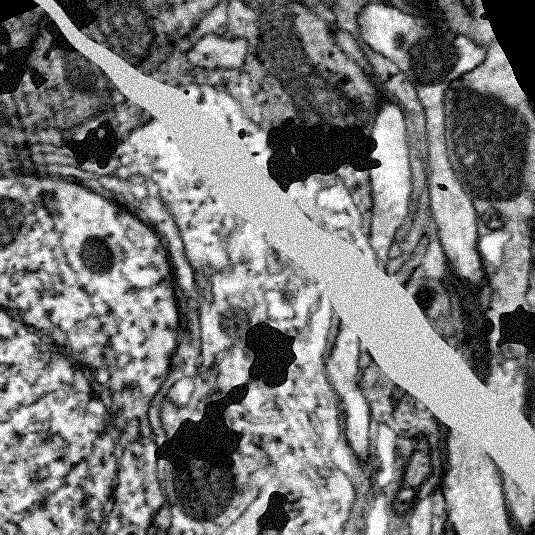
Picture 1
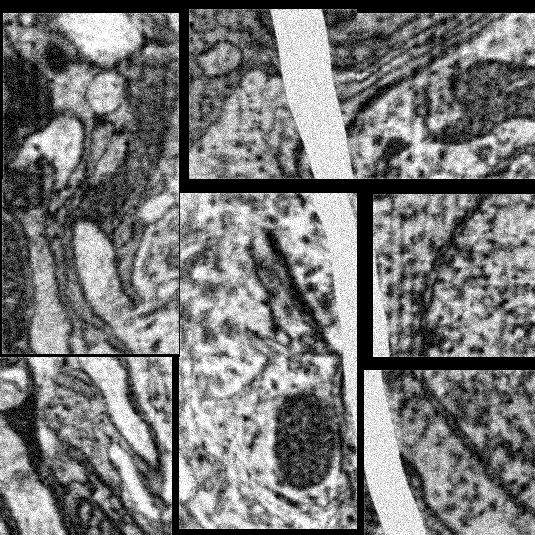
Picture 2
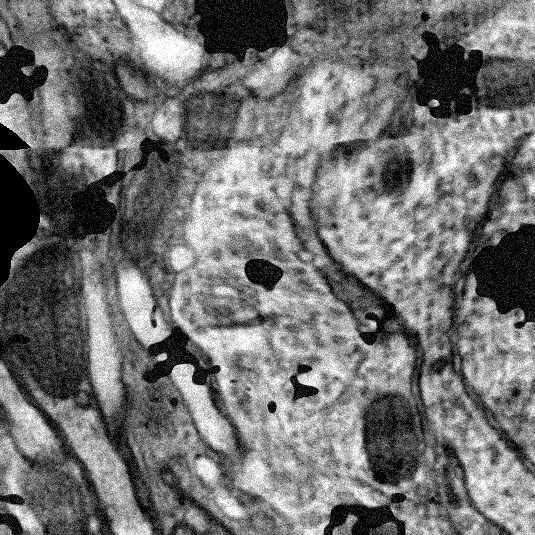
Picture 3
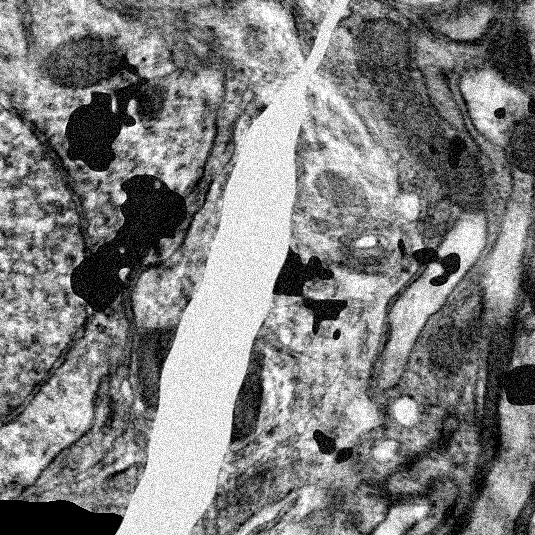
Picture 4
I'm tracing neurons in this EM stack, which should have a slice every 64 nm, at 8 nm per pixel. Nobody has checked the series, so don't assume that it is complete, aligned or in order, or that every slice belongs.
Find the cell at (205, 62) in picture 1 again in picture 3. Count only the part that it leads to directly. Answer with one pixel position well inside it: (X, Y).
(274, 73)

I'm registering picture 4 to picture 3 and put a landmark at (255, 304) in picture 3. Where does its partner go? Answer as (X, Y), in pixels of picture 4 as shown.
(342, 252)

